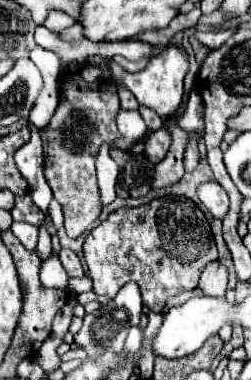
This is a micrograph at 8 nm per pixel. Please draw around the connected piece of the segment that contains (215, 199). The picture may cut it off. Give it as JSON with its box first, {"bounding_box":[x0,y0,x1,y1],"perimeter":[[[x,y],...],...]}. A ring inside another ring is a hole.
{"bounding_box":[197,181,229,219],"perimeter":[[[209,181],[209,183],[199,185],[197,195],[199,195],[201,203],[207,207],[207,211],[213,217],[219,217],[219,219],[225,217],[227,207],[229,207],[229,197],[227,197],[225,189],[217,181]]]}

